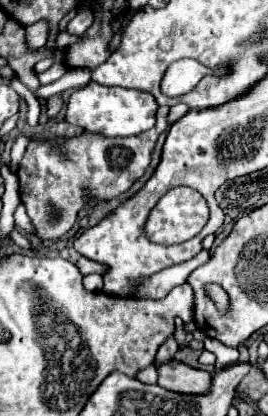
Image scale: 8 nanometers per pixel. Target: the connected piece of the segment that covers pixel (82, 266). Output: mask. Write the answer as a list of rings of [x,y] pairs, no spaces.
[[[83,256],[80,257],[78,262],[76,263],[76,266],[83,276],[91,273],[98,273],[100,275],[103,275],[108,270],[107,266],[87,259]]]

